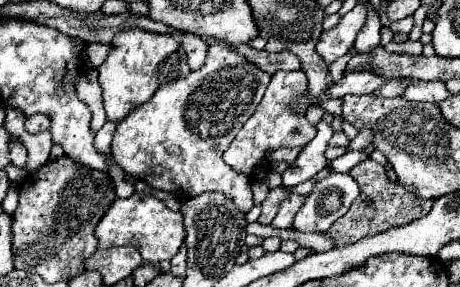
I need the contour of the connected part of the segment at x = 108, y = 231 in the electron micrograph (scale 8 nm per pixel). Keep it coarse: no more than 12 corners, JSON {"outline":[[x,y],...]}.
{"outline":[[134,192],[96,226],[98,248],[134,246],[144,262],[170,260],[184,216]]}

